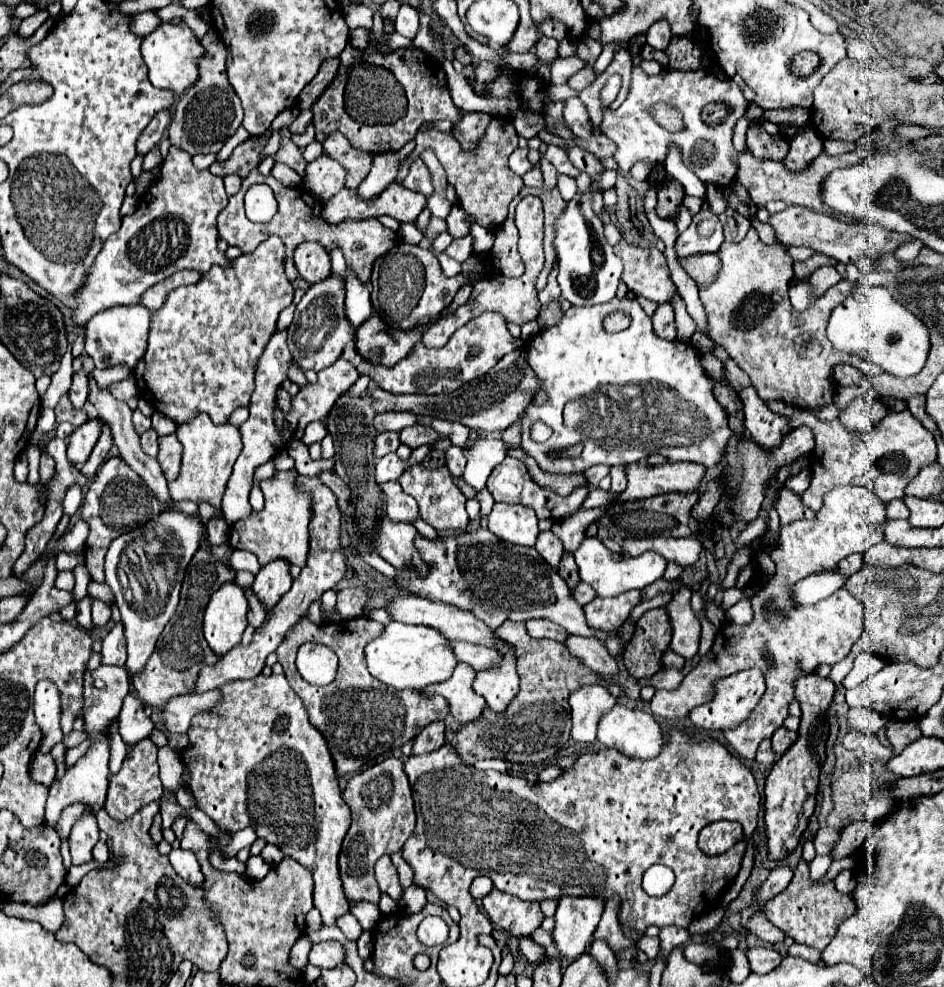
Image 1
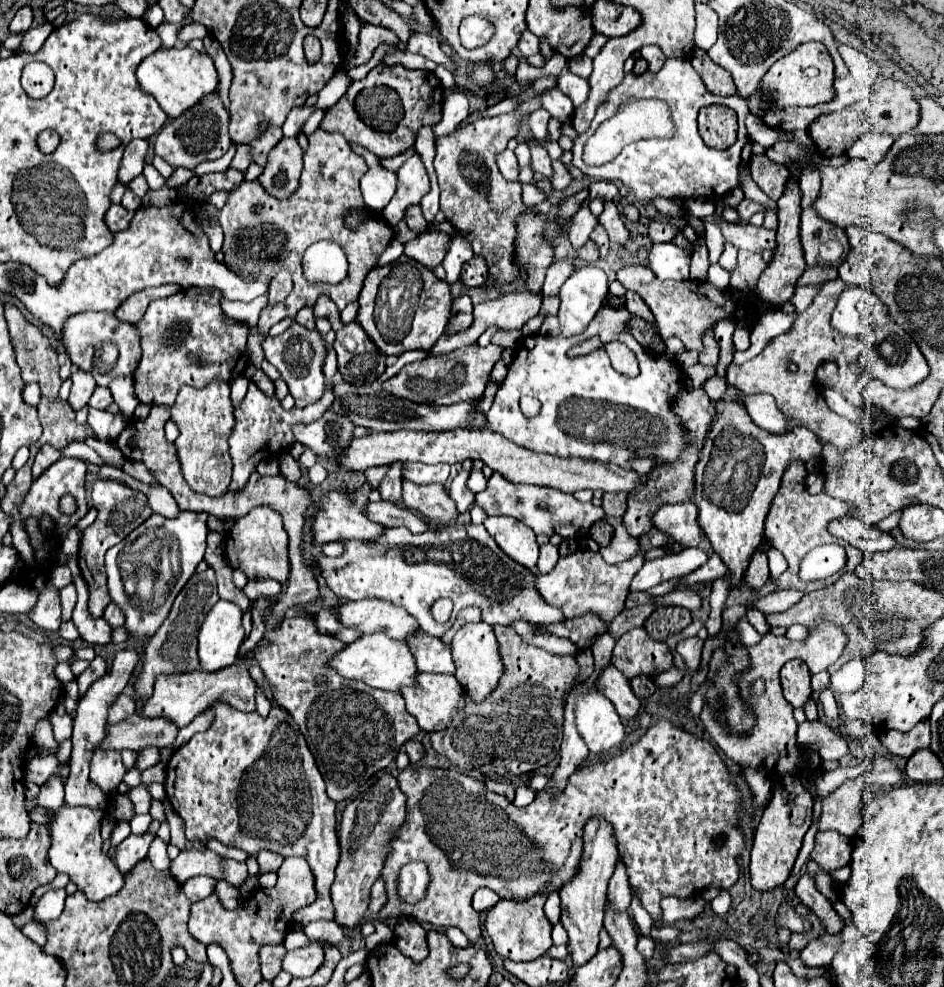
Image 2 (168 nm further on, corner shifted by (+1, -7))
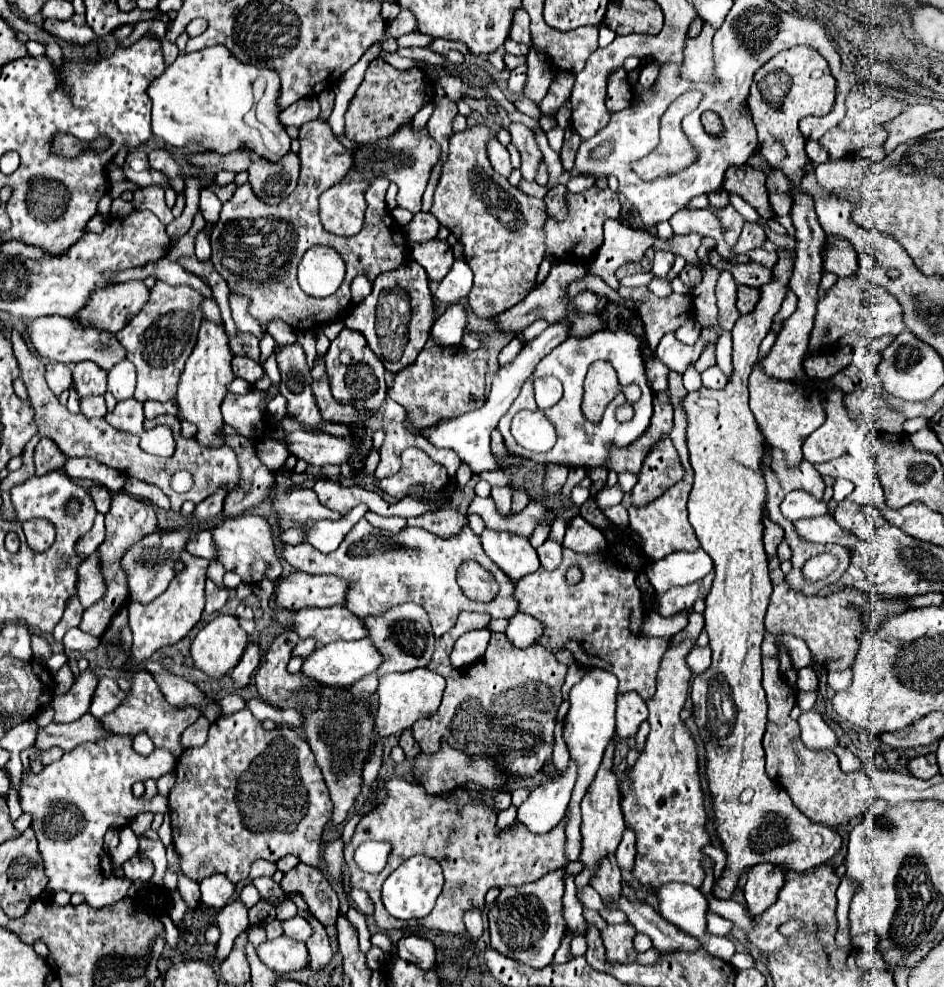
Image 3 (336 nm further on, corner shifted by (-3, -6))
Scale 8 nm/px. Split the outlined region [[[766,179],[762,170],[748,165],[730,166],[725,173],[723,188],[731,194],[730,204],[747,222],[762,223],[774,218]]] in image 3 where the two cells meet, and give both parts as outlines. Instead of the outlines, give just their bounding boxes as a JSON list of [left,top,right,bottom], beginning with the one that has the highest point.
[[723,166,774,222],[730,194,762,223]]

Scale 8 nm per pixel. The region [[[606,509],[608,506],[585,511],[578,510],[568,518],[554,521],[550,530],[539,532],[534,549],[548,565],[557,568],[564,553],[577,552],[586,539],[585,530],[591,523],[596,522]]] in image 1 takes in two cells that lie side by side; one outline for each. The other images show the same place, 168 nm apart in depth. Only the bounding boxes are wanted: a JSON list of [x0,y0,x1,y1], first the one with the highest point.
[[551,506,608,554],[534,530,564,568]]

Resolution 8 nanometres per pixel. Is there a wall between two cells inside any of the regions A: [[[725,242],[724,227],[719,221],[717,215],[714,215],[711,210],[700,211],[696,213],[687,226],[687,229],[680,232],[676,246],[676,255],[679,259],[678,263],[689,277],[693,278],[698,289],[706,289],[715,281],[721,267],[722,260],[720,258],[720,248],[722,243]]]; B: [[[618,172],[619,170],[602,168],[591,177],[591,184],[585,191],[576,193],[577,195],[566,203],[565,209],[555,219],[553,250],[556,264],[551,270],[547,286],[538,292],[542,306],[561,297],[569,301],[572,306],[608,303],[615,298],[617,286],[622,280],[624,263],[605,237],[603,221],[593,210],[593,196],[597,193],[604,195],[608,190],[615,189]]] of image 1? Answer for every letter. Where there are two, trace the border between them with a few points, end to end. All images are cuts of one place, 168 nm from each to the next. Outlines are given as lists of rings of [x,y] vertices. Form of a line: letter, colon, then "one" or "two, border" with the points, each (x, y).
A: two, border (718, 253), (716, 251), (702, 252), (683, 256), (679, 259)
B: two, border (555, 264), (557, 267), (555, 279), (562, 296)

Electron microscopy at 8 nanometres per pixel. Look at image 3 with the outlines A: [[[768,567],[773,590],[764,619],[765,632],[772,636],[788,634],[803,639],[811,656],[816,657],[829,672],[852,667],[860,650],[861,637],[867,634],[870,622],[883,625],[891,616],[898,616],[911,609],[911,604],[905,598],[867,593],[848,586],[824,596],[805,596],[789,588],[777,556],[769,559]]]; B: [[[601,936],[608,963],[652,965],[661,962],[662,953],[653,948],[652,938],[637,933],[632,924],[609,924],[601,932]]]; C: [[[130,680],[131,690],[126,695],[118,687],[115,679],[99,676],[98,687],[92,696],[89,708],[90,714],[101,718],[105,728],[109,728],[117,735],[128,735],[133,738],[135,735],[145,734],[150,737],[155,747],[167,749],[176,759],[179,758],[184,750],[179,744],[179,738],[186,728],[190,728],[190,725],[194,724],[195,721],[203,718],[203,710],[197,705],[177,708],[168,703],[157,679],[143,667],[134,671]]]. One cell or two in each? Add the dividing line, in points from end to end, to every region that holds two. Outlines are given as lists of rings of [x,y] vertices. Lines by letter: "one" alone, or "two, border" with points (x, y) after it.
A: one
B: two, border (637, 933), (632, 940), (633, 948), (636, 951), (646, 951), (652, 948)
C: two, border (127, 695), (115, 710), (101, 718)

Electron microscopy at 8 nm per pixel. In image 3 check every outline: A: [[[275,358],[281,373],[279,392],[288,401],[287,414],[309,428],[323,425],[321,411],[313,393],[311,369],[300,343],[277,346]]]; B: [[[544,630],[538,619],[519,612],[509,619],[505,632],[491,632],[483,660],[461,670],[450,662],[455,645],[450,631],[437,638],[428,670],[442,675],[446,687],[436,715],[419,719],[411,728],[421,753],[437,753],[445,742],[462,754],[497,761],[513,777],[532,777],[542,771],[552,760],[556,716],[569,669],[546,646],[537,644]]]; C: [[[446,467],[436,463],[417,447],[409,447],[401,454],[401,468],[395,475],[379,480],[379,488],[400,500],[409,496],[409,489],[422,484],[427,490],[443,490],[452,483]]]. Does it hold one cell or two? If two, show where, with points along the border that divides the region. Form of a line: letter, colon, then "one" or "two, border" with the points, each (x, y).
A: one
B: two, border (505, 631), (505, 636), (515, 646), (524, 647), (536, 644)
C: one

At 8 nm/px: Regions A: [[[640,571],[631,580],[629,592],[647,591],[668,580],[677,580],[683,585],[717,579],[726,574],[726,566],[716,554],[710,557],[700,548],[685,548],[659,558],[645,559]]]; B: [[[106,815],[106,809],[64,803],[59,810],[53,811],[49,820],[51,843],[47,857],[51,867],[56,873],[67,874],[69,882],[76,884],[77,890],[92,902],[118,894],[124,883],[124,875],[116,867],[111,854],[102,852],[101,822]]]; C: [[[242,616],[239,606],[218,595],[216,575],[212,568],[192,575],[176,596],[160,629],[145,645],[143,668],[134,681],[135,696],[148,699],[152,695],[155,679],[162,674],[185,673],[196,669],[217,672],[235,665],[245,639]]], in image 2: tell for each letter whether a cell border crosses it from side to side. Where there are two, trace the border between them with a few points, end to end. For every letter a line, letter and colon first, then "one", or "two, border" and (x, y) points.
A: two, border (709, 557), (700, 567), (688, 573), (679, 581)
B: one
C: two, border (221, 599), (207, 612), (197, 631), (196, 652), (199, 668)

